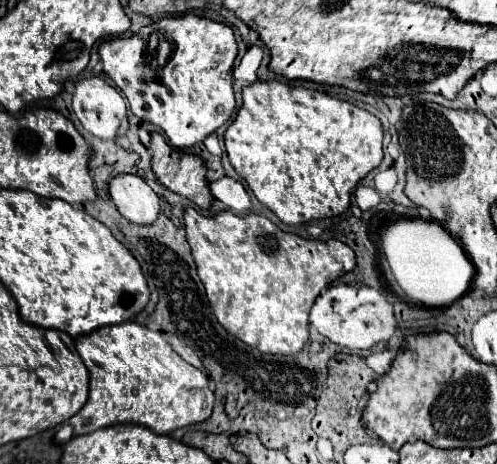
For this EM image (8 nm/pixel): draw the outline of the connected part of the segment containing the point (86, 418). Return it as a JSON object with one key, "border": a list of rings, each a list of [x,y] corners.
{"border":[[[123,322],[119,326],[103,326],[91,334],[79,336],[75,338],[75,346],[91,374],[87,404],[69,418],[75,436],[91,434],[99,428],[117,424],[141,424],[155,434],[167,434],[177,428],[203,422],[213,412],[215,396],[209,390],[209,378],[205,376],[205,372],[187,364],[159,332],[153,332],[137,322]]]}

